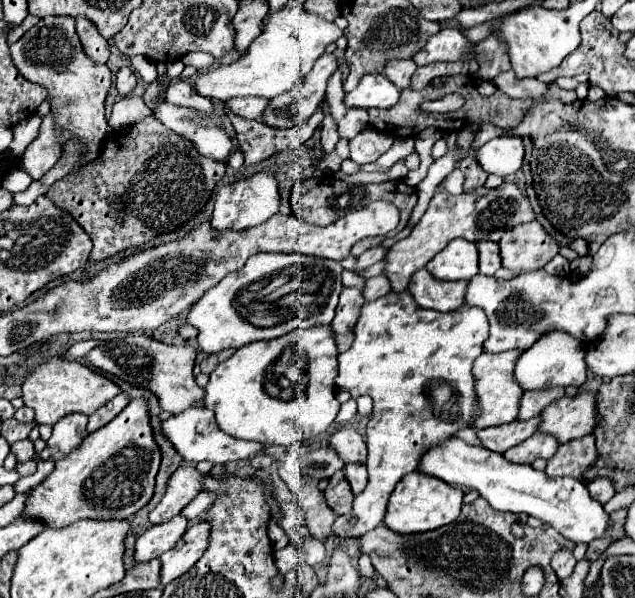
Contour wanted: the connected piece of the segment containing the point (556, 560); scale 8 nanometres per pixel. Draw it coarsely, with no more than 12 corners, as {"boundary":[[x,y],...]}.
{"boundary":[[569,549],[557,551],[551,567],[559,579],[573,573],[575,557]]}

